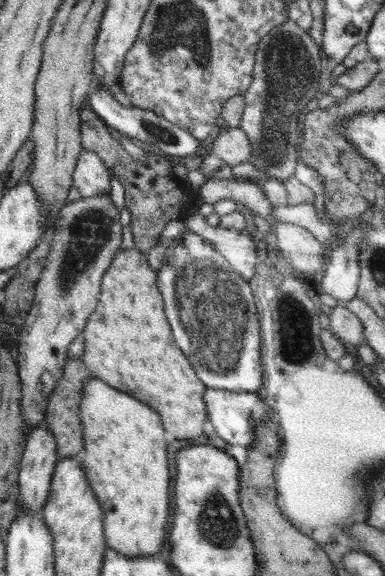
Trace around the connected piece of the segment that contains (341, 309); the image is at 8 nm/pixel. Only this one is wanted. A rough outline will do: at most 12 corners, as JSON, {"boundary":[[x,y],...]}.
{"boundary":[[344,304],[333,307],[329,331],[355,348],[365,342],[362,322]]}

